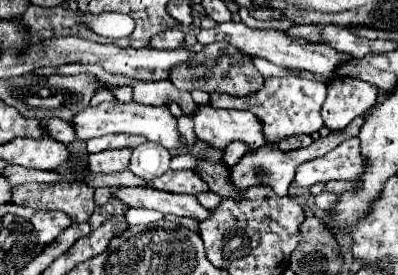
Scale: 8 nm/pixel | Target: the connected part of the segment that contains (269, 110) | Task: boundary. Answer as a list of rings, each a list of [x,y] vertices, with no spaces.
[[[266,78],[264,88],[246,98],[236,98],[236,96],[218,94],[218,92],[210,94],[210,104],[214,108],[248,110],[256,114],[266,128],[268,142],[272,144],[278,144],[286,136],[318,132],[324,126],[320,116],[320,108],[324,100],[326,100],[326,84],[322,80],[304,80],[304,78]]]

